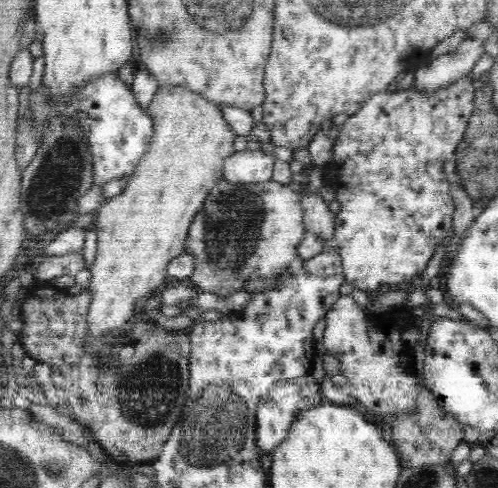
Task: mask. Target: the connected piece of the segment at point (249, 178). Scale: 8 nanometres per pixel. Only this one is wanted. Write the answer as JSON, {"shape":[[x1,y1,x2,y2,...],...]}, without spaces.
{"shape":[[238,151,227,156,223,162,223,179,231,183,261,183,273,177,276,157,259,151]]}

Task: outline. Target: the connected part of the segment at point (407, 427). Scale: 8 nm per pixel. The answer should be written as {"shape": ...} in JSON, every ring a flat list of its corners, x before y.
{"shape":[[422,390,420,396,415,398,415,405,411,411,396,413,390,424,390,441,400,455,401,467,408,468,423,467,426,465,448,464,450,455,459,442,464,442,464,423,450,413,447,413,431,392]]}

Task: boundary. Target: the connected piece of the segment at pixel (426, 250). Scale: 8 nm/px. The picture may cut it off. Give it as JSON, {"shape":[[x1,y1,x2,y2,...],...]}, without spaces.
{"shape":[[472,73,460,75,454,83,448,83,445,87,436,87,440,92,434,96,420,96,410,90,402,92,378,92,372,94,370,99,358,108,350,117,346,119,342,126,342,132,333,144,331,152,331,162,323,167,324,184,333,190,336,190,338,202,342,202,342,210,336,214,335,240,339,256,342,259,343,275,345,280,353,284,358,290,376,290,382,291,390,284,399,284,401,282,410,282,412,278,418,278,422,271,426,269,428,261,432,258,434,250,438,243,448,234,448,230,453,228,453,212,455,211,454,201,449,176,444,173,442,166,444,162,454,156,455,148,460,144,462,137,465,136,466,127,469,125,470,115,474,110,476,98,476,89,472,85]]}

